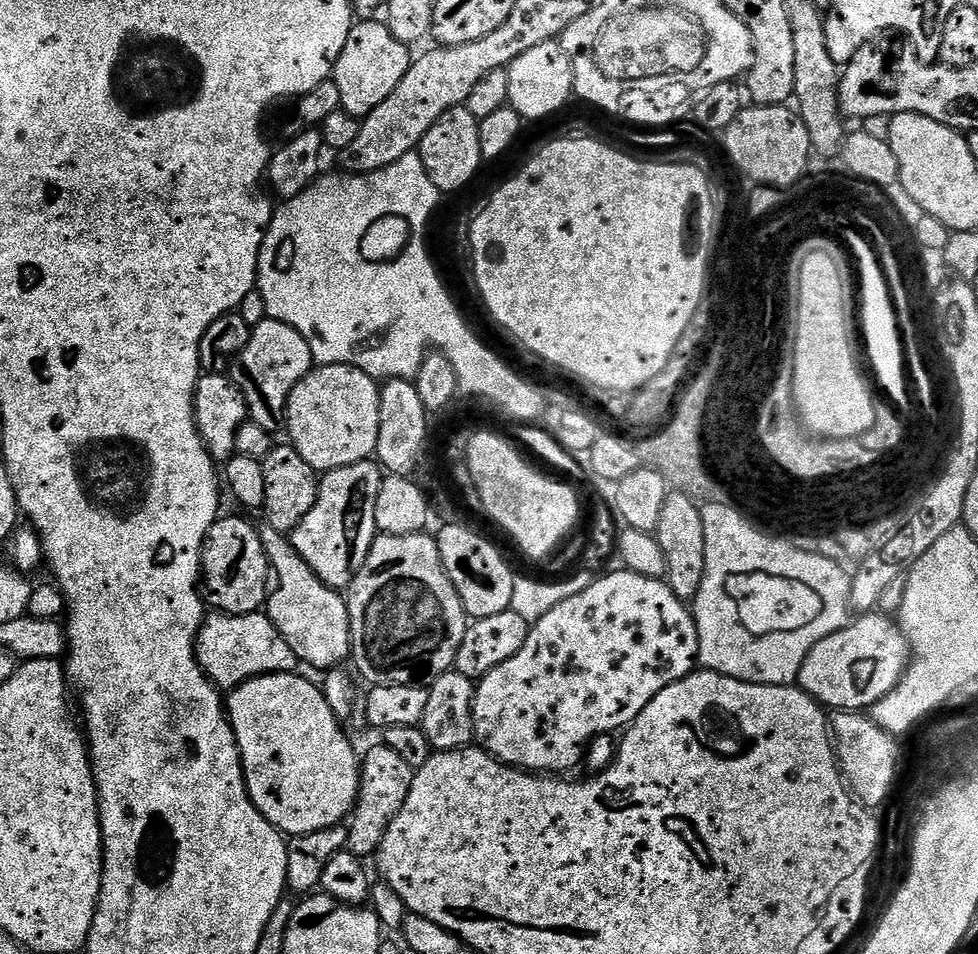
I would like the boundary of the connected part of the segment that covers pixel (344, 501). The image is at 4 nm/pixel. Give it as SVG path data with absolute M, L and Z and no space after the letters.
M371 459L323 473L310 514L306 514L300 526L290 534L296 553L307 562L310 570L314 570L316 577L330 588L347 589L370 554L372 543L378 535L374 506L378 506L381 479L381 465Z

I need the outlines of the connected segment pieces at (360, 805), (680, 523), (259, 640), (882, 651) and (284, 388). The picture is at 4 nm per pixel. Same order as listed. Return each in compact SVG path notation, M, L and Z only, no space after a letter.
M378 744L372 747L362 758L360 773L359 798L348 824L347 851L360 859L373 857L379 851L382 838L389 829L390 822L397 817L406 800L415 776L415 769L403 761L388 745Z
M673 491L662 506L662 518L654 533L662 554L666 554L666 582L679 600L695 601L706 574L706 530L702 526L701 505L684 491Z
M221 611L205 615L200 634L196 637L196 660L204 675L220 690L239 688L247 680L259 676L296 672L298 668L294 650L290 650L290 642L282 638L272 619L263 611L241 616L229 616Z
M860 614L851 622L844 625L842 630L830 634L830 638L822 638L814 650L806 658L806 662L800 671L799 687L809 692L819 704L828 710L842 712L860 712L871 709L890 690L898 686L910 663L910 649L904 631L899 623L888 614Z
M266 319L252 329L250 342L246 342L246 350L242 350L230 373L248 404L251 423L262 426L262 430L267 432L279 433L279 428L281 431L285 427L288 418L288 399L294 386L298 386L298 382L302 382L313 367L310 346L306 338L294 330L294 326Z

